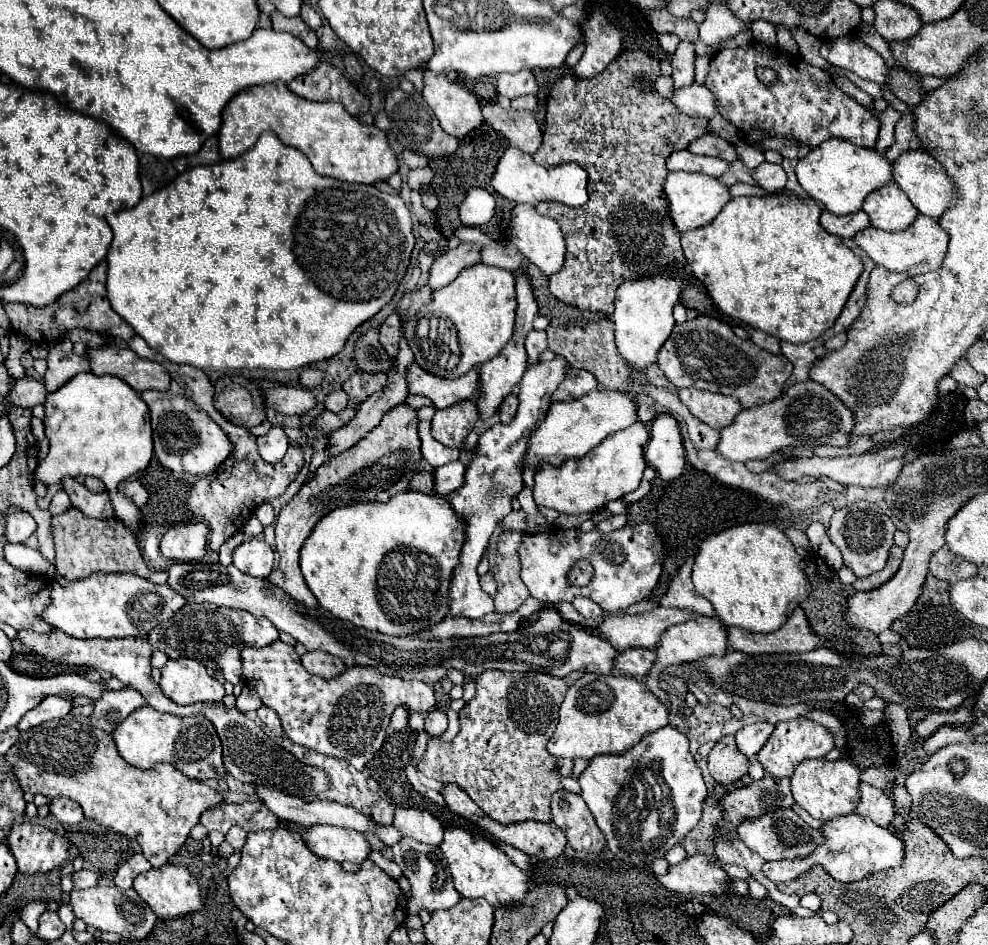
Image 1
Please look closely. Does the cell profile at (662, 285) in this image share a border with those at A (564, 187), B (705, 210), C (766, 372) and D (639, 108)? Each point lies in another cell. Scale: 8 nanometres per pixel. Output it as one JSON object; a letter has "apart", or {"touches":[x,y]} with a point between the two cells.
{"A":"apart","B":"apart","C":{"touches":[663,342]},"D":{"touches":[639,278]}}

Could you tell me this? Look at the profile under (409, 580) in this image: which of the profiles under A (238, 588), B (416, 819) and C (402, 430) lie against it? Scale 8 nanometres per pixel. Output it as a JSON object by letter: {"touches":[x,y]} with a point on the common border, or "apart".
{"A":{"touches":[360,626]},"B":"apart","C":{"touches":[309,535]}}

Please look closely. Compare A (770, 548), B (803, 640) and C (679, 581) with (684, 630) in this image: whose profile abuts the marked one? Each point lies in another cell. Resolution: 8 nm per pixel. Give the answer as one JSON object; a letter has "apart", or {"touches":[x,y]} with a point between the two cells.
{"A":{"touches":[720,620]},"B":{"touches":[726,637]},"C":{"touches":[707,615]}}

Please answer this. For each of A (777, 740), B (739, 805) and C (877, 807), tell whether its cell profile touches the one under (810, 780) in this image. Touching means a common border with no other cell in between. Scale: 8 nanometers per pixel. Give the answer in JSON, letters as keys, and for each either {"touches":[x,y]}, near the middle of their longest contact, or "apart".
{"A":{"touches":[803,761]},"B":{"touches":[791,790]},"C":{"touches":[859,797]}}

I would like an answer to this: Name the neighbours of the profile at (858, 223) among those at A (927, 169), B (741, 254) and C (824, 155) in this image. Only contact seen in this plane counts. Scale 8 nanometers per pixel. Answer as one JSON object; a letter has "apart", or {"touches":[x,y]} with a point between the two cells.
{"A":"apart","B":{"touches":[825,228]},"C":{"touches":[841,215]}}

